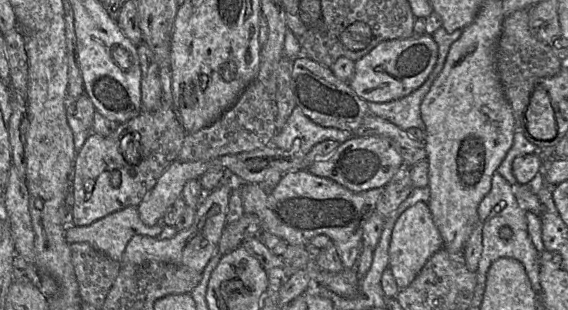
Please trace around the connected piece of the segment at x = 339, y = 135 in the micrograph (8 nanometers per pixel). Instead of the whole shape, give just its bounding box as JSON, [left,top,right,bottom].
[269,105,359,155]

